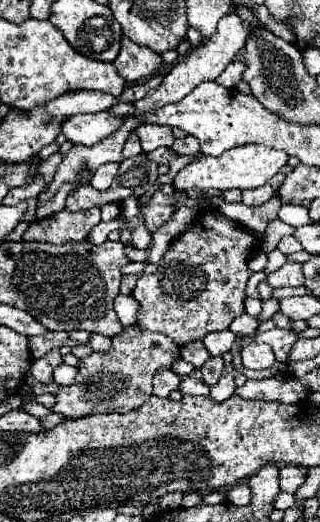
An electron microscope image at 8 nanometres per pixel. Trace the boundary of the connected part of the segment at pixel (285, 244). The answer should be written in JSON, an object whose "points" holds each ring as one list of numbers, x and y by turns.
{"points":[[283,237,283,239,279,241,277,249,283,251,285,255,289,255,289,253,297,253,297,251,301,251,303,247,301,247,301,243,299,243,295,237]]}

